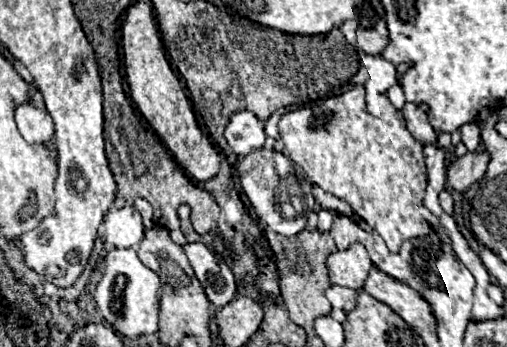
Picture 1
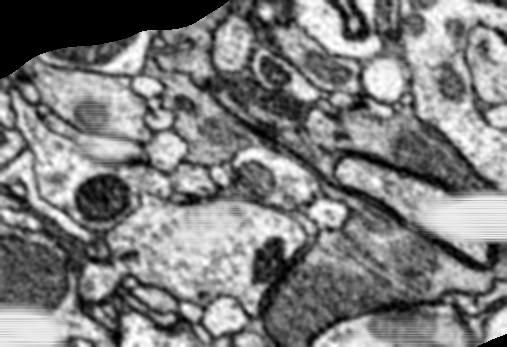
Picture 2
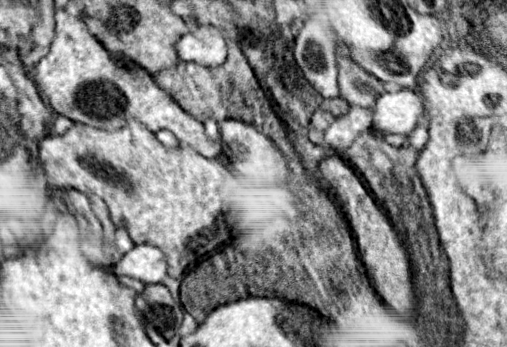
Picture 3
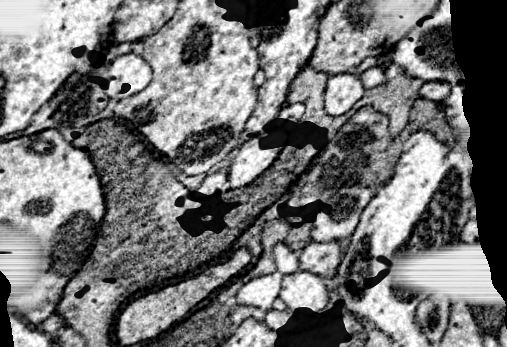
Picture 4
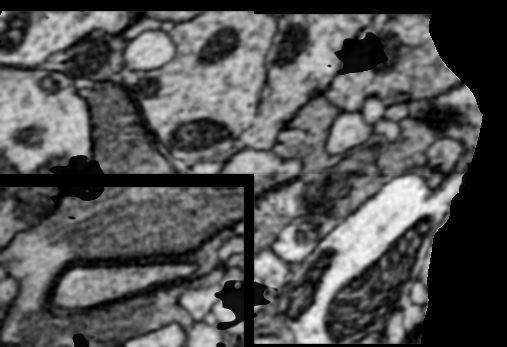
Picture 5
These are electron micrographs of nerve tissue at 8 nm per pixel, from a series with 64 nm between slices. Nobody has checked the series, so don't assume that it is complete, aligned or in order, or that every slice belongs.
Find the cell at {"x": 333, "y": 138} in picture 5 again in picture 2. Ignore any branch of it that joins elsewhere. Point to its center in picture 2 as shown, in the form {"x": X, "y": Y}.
{"x": 159, "y": 121}

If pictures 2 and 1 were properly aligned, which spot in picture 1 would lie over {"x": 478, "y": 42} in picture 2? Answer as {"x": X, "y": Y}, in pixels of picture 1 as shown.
{"x": 32, "y": 214}

